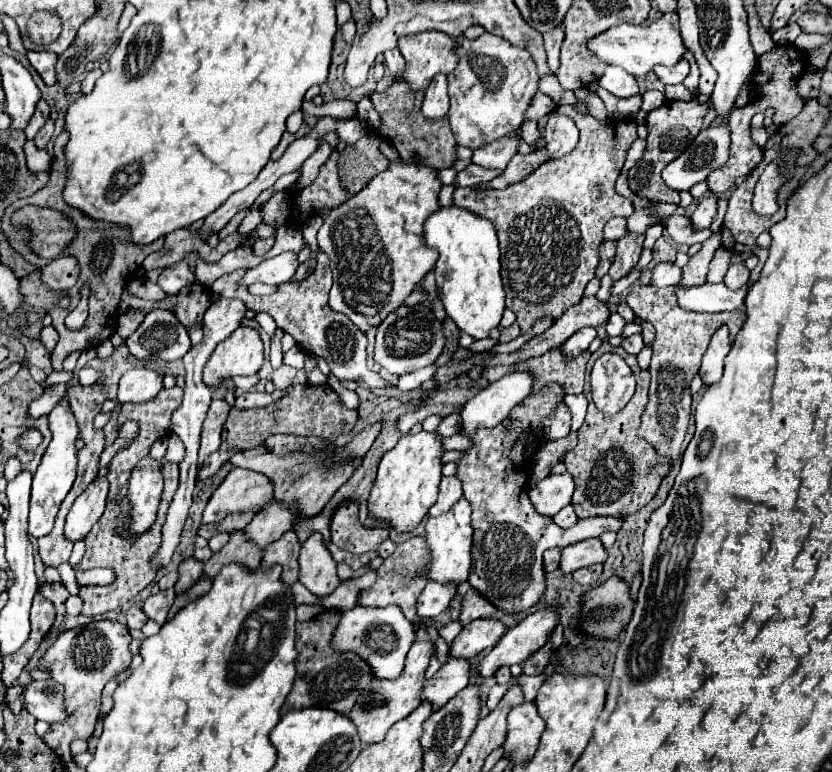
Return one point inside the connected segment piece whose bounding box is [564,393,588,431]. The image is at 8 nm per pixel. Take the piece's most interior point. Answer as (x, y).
(577, 403)

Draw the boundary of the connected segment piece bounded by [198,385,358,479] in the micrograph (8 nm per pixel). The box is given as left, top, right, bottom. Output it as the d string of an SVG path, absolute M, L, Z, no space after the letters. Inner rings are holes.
M294 385L288 389L288 393L282 399L268 405L266 409L236 409L234 407L230 409L228 421L224 425L220 449L206 457L206 465L200 467L198 479L212 477L222 467L222 463L228 461L228 457L232 457L238 451L260 447L270 435L290 433L290 435L304 435L304 437L316 435L324 439L336 439L340 435L348 435L352 427L356 425L356 421L358 421L358 411L344 407L340 397L330 385L320 385L320 387Z

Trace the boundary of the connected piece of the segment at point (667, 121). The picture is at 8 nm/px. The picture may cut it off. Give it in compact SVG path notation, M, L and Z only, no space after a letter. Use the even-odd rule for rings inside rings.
M692 99L692 101L670 101L670 103L648 113L648 119L646 119L646 127L648 127L646 153L628 171L628 185L630 185L632 193L636 193L644 199L654 199L654 201L664 201L664 203L680 203L678 191L666 187L660 173L670 161L674 161L684 151L684 147L688 143L692 143L696 139L696 135L702 129L702 121L704 121L706 113L708 113L708 105L698 103L696 99Z

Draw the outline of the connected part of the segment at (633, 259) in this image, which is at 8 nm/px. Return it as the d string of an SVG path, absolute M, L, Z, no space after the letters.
M628 233L624 239L618 241L616 257L612 261L610 271L600 281L600 289L596 293L596 299L600 299L602 303L608 303L608 299L612 295L610 289L612 289L614 281L626 277L634 269L634 265L638 263L640 251L642 251L642 241L644 241L644 235L638 235L638 233Z

